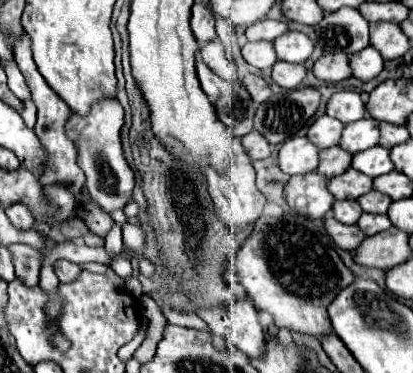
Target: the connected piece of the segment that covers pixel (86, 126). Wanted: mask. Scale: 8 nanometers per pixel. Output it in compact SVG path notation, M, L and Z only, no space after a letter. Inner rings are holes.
M100 99L90 109L90 115L70 115L66 123L66 135L74 141L78 149L78 165L86 175L86 189L90 197L106 211L122 209L132 199L134 173L128 167L122 147L120 147L120 129L124 125L124 111L118 99Z

